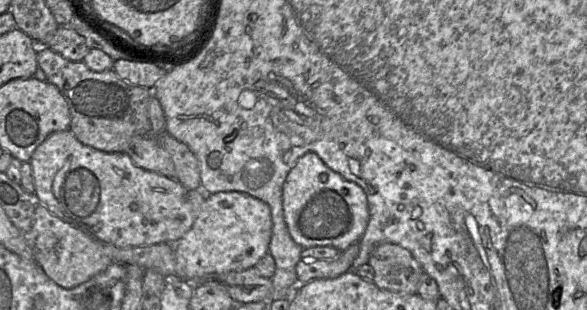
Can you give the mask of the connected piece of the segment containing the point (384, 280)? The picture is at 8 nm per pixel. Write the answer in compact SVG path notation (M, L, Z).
M380 243L371 252L368 264L374 269L373 283L397 294L417 294L423 269L406 248Z

